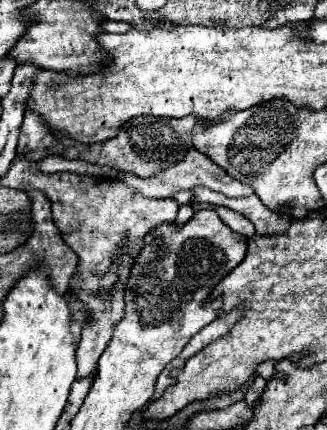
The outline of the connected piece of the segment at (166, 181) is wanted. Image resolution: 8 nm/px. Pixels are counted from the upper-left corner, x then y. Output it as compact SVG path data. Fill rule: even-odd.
M194 148L188 150L188 154L184 156L182 162L178 162L178 164L174 164L174 166L162 170L162 172L156 174L156 176L140 178L140 176L132 174L132 172L110 170L110 172L108 172L108 178L110 178L110 180L122 180L122 182L130 184L132 188L136 188L136 190L138 190L142 196L146 196L146 198L170 198L170 196L174 196L178 190L192 190L192 188L196 188L196 186L206 186L206 188L216 190L216 192L222 192L224 196L230 196L230 198L240 198L240 196L248 196L248 194L254 192L248 184L234 180L234 178L228 176L220 166L216 166L214 162L210 162L208 156L204 156L202 152L198 152L198 150L194 150Z

